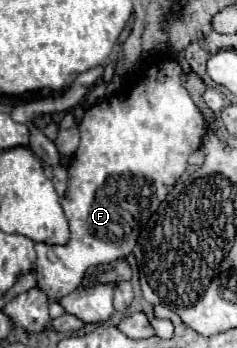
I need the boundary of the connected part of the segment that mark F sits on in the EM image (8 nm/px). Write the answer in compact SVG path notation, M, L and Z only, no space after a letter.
M162 60L152 66L148 74L138 82L138 86L126 96L108 98L86 110L80 124L80 146L72 156L68 168L68 196L62 198L62 206L72 232L70 242L64 246L35 244L37 260L34 272L38 288L48 296L48 302L58 302L62 296L72 294L80 286L84 272L90 266L110 264L116 258L124 258L126 254L130 254L138 240L142 224L148 222L150 214L166 198L176 178L184 174L188 156L200 146L200 140L206 134L206 120L182 86L182 74L184 70L176 60Z

